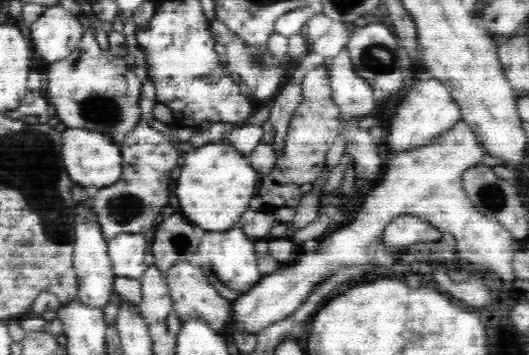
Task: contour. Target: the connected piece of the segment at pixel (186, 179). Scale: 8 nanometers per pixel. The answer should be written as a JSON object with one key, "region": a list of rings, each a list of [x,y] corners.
{"region":[[[217,140],[193,148],[182,155],[180,168],[173,183],[173,194],[180,202],[177,209],[182,209],[182,215],[190,219],[190,222],[196,223],[196,227],[202,228],[203,231],[226,232],[232,229],[243,213],[250,209],[251,202],[256,196],[256,187],[258,187],[258,172],[242,153],[236,150],[236,147],[224,140]]]}

